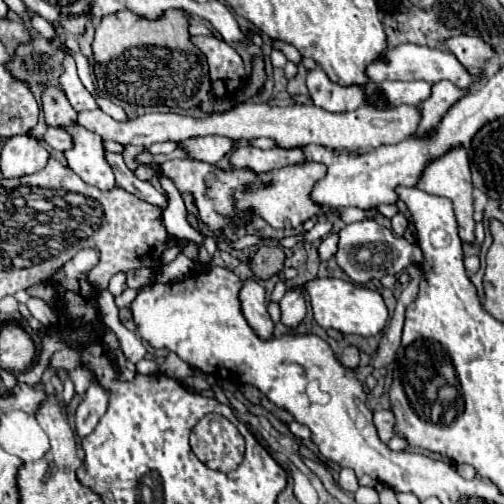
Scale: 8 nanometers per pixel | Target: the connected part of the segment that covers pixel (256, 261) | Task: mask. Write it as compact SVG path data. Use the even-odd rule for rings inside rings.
M260 245L250 265L258 279L270 279L284 269L284 251L278 245Z

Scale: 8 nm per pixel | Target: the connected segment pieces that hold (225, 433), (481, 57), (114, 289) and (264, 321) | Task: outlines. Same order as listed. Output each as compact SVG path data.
M206 415L190 435L190 447L210 469L232 471L242 463L244 437L222 415Z
M452 37L446 41L446 45L456 57L460 57L460 63L472 73L480 73L484 63L494 55L492 45L488 45L482 37Z
M116 273L112 279L110 279L110 285L108 285L108 291L118 297L122 295L122 291L126 289L126 273Z
M244 279L238 297L240 297L242 311L244 311L250 327L262 339L272 337L274 323L272 323L272 319L270 319L270 315L266 311L268 303L266 303L266 291L264 291L264 287L256 279Z

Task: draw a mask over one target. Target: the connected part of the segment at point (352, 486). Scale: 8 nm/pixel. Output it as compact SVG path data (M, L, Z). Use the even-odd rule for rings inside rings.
M342 469L342 471L340 471L340 477L338 477L338 485L340 485L344 491L354 493L354 491L358 489L358 479L356 479L354 471L352 471L352 469Z

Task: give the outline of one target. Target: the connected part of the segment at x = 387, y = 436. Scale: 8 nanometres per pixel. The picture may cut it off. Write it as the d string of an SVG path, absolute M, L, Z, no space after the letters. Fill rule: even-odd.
M376 411L374 413L374 425L376 425L378 435L384 443L390 441L396 435L396 431L394 431L394 413L392 411Z

